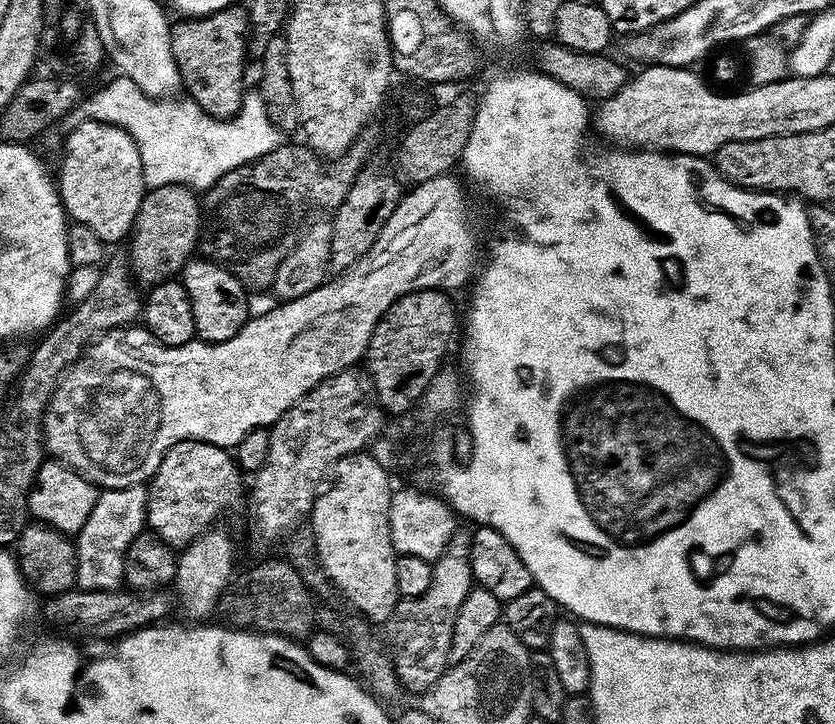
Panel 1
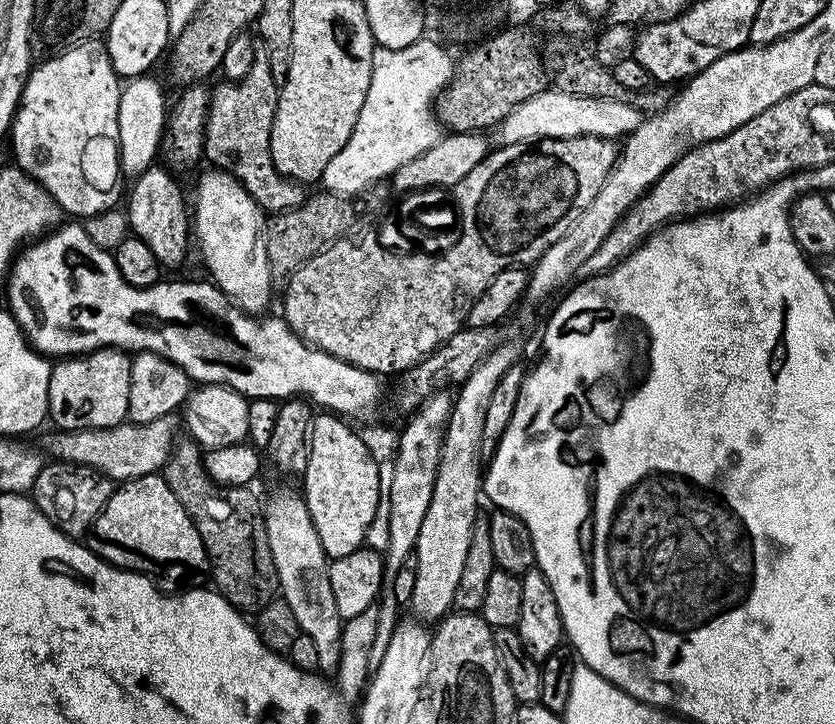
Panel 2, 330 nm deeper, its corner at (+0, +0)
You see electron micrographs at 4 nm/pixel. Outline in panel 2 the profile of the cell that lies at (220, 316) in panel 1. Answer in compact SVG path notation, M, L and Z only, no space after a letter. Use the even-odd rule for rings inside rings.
M151 166L131 181L132 189L126 192L128 227L131 235L139 236L150 250L154 250L154 258L158 258L161 266L176 268L188 248L188 238L190 242L190 208L187 203L184 205L184 192L171 176L173 173L167 167L158 167Z

